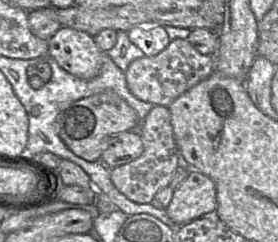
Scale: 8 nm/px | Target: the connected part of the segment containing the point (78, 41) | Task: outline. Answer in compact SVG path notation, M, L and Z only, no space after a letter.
M61 27L48 40L49 57L64 70L83 80L99 75L103 54L94 37L74 28Z

